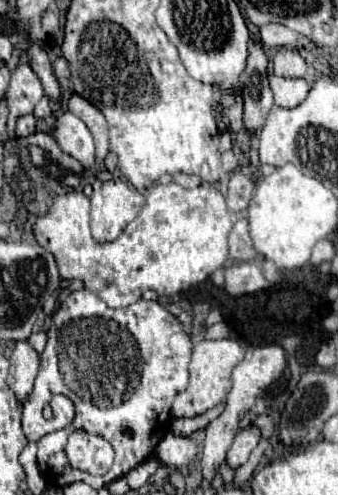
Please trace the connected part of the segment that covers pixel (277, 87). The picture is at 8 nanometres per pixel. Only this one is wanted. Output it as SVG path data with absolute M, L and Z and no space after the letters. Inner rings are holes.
M269 77L273 95L275 95L275 105L291 109L297 107L305 101L309 93L309 83L305 79L285 79L285 77Z

